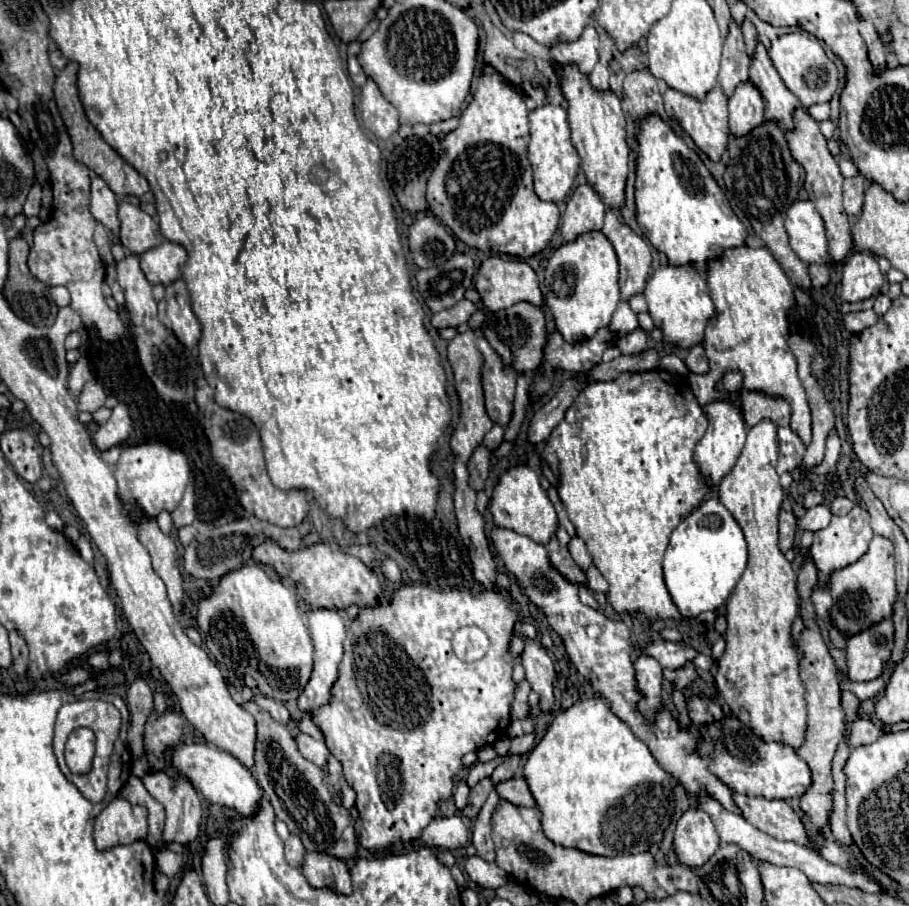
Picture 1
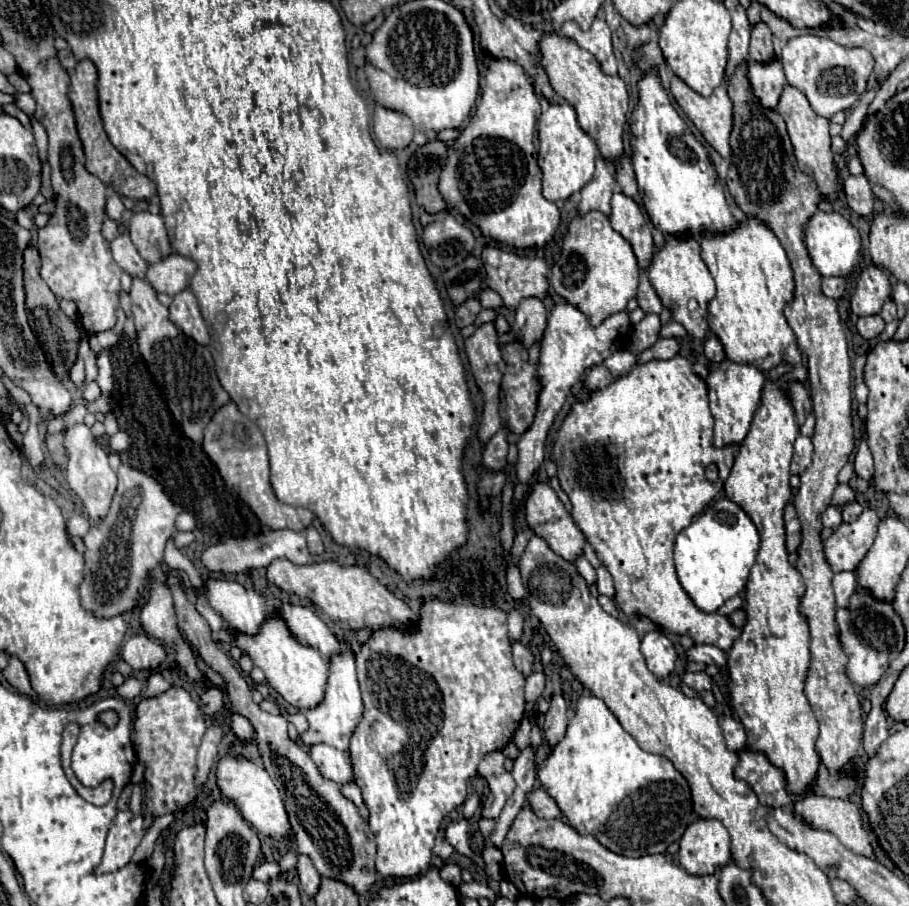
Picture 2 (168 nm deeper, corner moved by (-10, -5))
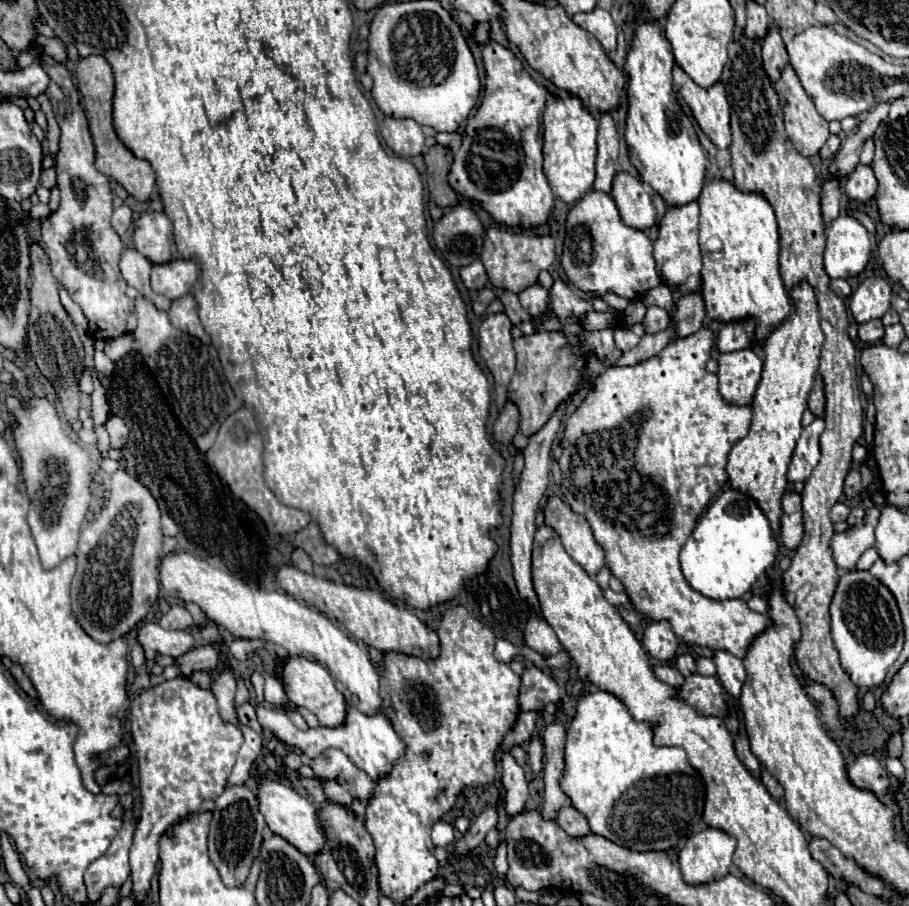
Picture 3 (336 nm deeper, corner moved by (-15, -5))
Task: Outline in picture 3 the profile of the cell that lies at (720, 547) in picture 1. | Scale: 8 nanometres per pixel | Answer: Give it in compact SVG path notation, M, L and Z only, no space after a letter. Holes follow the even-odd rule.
M725 490L697 520L693 534L681 548L681 570L691 588L711 600L741 598L773 564L779 542L773 538L767 516L755 500L737 490Z

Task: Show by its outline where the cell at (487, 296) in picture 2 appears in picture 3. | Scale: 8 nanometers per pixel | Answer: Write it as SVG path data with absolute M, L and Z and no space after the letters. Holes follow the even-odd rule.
M503 292L503 294L499 296L499 300L501 300L501 304L505 306L505 314L513 320L514 326L518 325L519 322L529 320L528 313L521 308L519 298L517 298L513 292Z

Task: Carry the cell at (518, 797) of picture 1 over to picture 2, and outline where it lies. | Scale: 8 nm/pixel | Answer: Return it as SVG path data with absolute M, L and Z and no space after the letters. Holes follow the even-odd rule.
M534 790L534 792L530 792L528 800L530 800L530 808L534 810L536 816L546 818L546 820L562 818L562 812L560 812L558 804L554 802L552 796L548 796L546 790Z

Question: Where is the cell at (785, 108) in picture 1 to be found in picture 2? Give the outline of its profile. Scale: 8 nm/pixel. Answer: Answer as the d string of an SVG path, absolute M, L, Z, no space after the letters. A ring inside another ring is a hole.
M758 22L752 26L750 32L750 52L748 58L752 60L760 60L760 62L768 62L774 58L774 50L772 50L772 32L764 22Z

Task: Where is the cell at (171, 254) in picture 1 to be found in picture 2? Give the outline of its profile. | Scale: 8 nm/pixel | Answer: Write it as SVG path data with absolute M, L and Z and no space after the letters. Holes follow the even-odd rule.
M174 252L168 258L150 264L146 280L152 284L156 292L176 296L178 292L188 288L194 272L196 272L196 264L190 258Z

